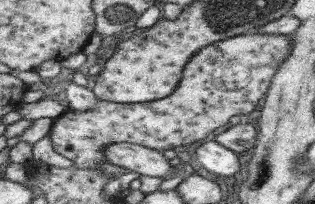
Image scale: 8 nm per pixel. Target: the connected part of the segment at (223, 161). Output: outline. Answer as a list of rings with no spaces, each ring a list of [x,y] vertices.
[[[214,140],[199,146],[196,155],[199,165],[201,164],[207,171],[223,175],[230,180],[233,180],[233,175],[241,169],[237,153]]]

